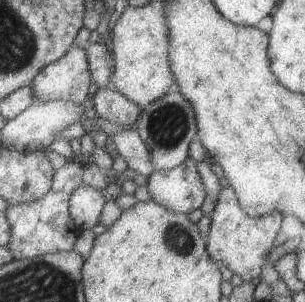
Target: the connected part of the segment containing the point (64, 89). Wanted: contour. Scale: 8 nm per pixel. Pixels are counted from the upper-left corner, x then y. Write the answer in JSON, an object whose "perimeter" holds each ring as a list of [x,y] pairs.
{"perimeter":[[[74,46],[60,60],[43,68],[32,86],[38,102],[62,99],[82,105],[90,96],[92,81],[87,49]]]}

